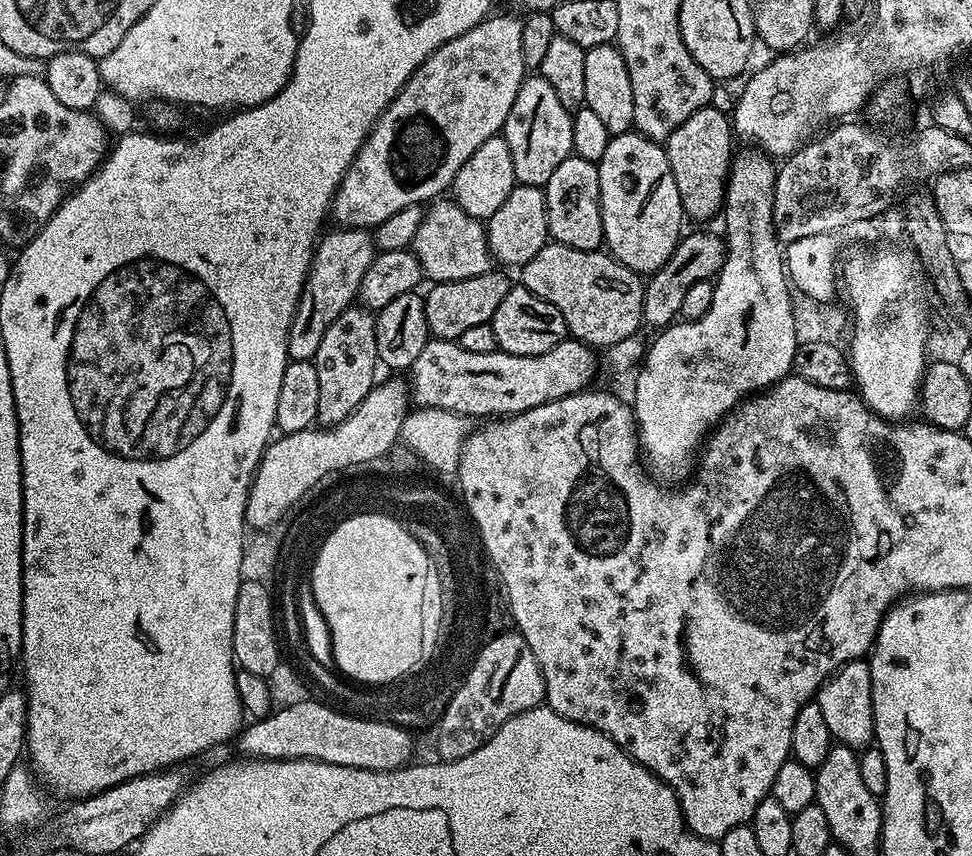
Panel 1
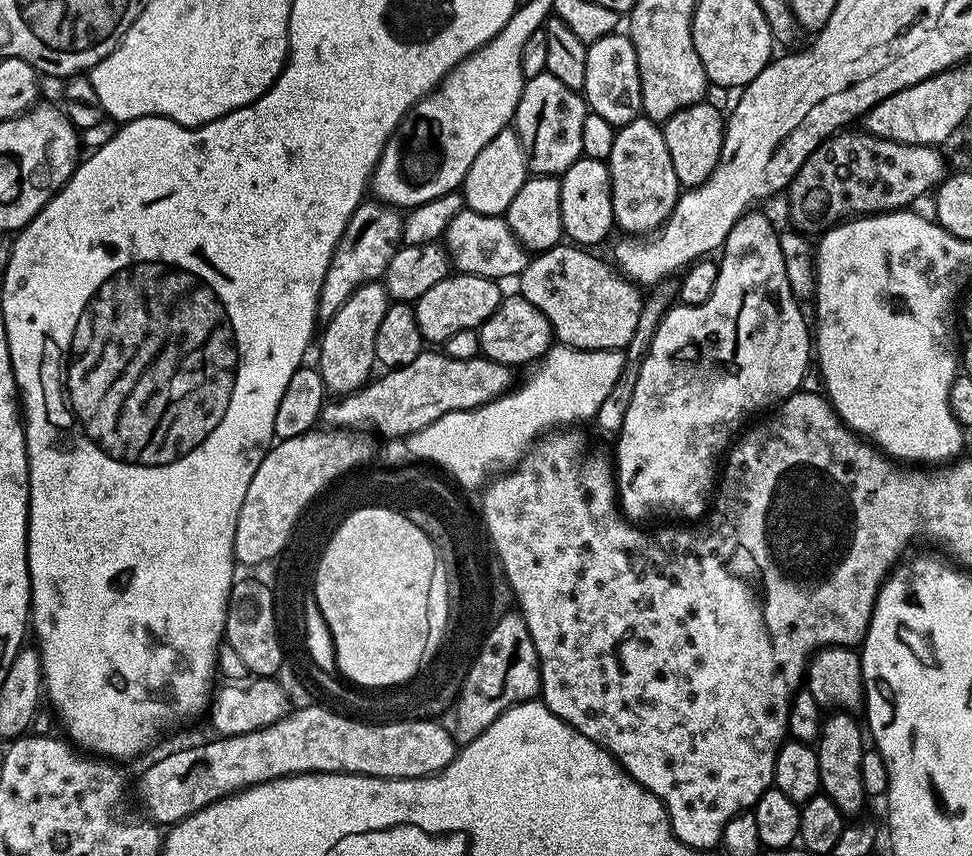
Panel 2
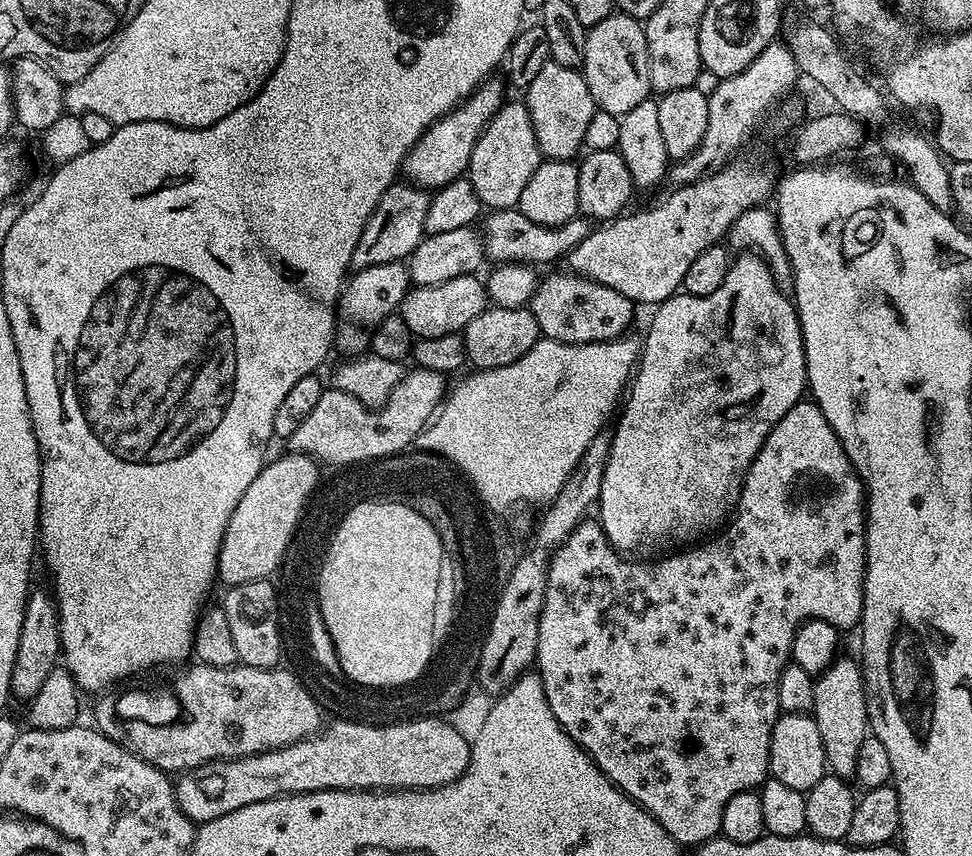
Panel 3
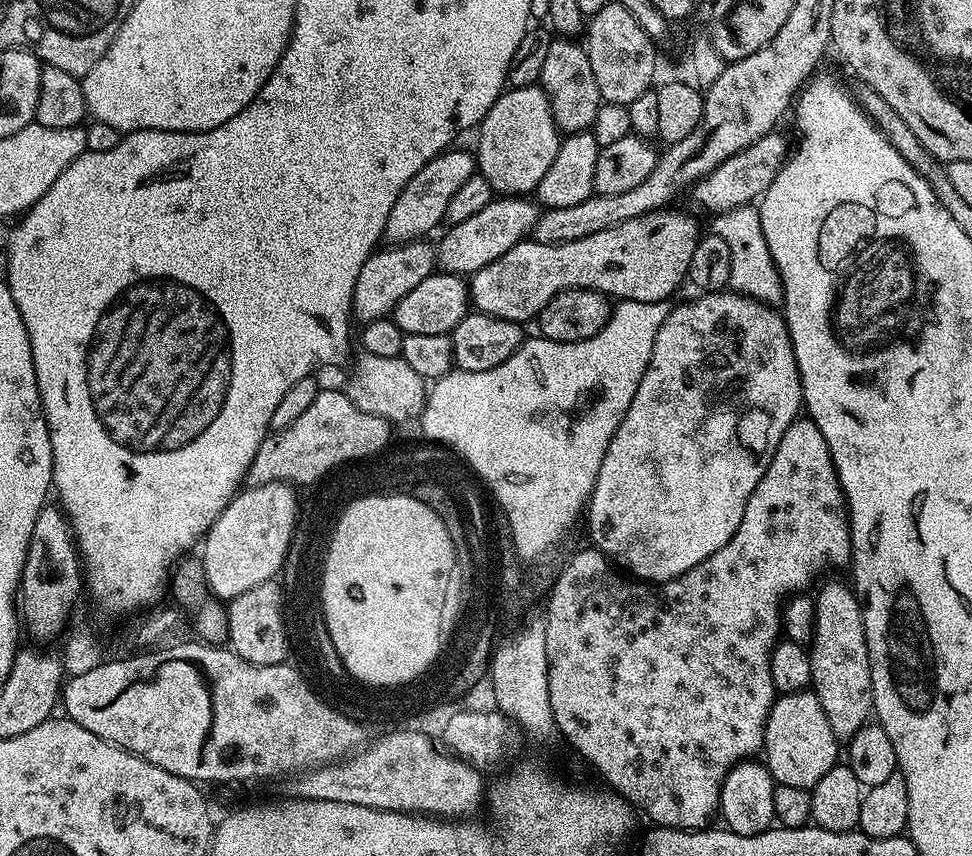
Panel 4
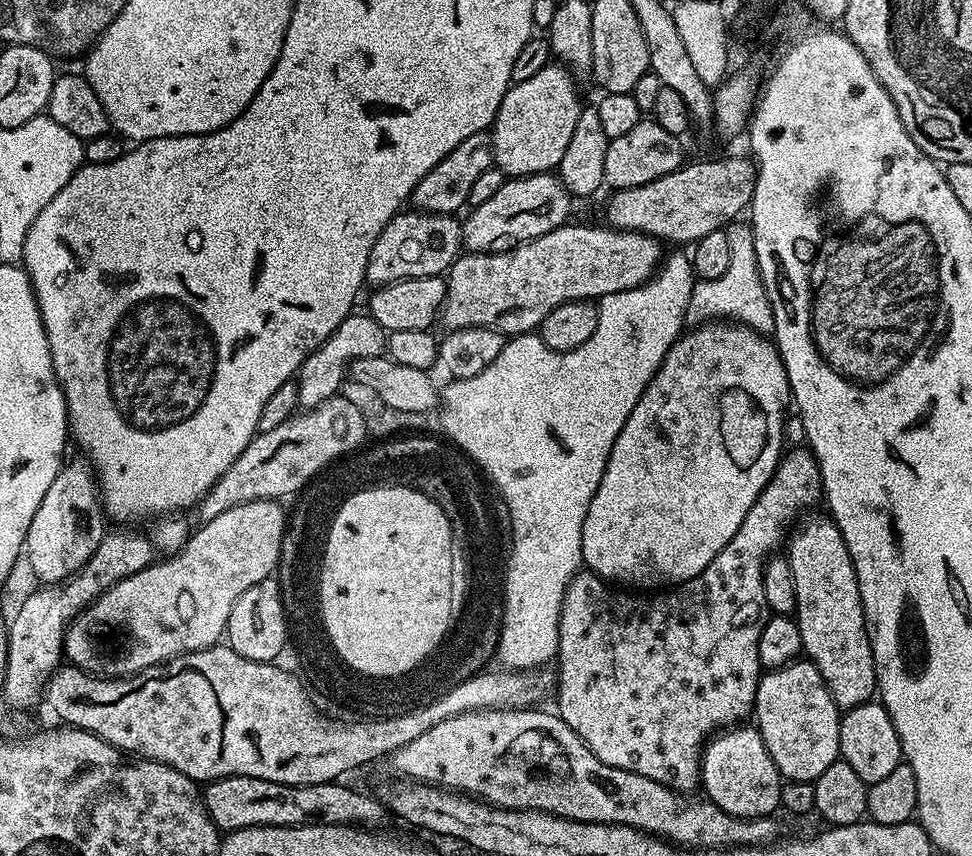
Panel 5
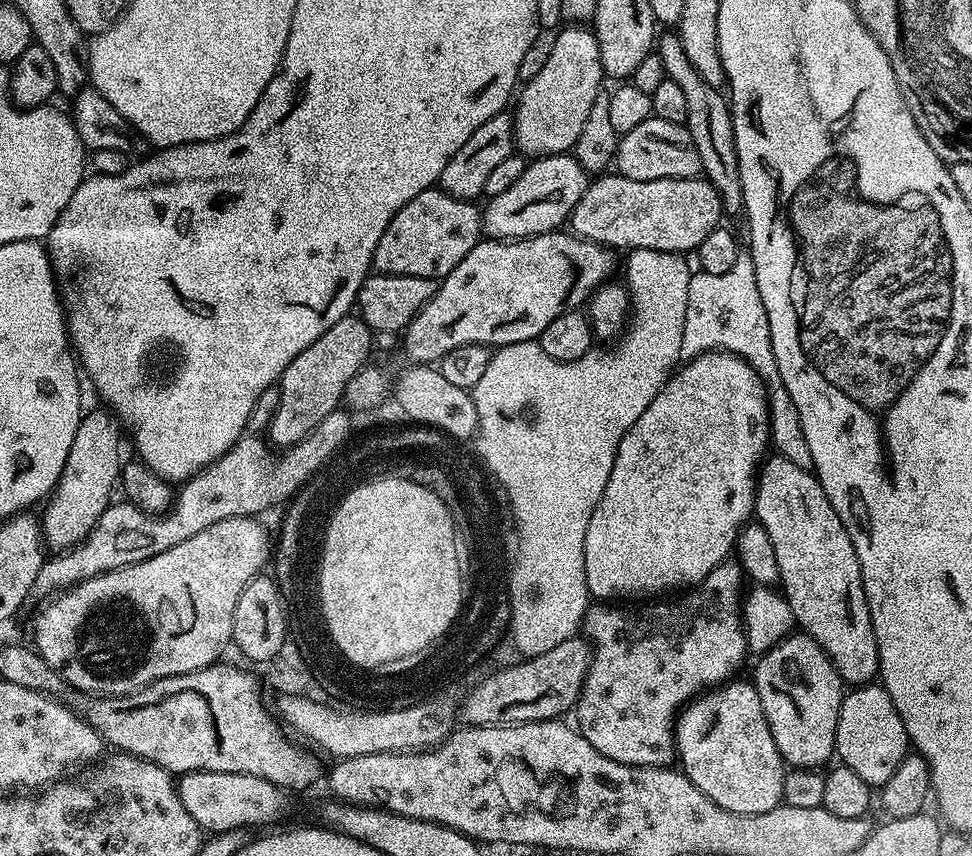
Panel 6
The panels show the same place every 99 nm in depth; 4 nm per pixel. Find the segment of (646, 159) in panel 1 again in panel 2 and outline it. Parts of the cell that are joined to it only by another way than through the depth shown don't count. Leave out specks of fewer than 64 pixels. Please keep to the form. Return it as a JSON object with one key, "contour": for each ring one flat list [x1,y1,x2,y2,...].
{"contour":[[641,114,634,122,623,124,621,128,615,129,614,150,610,150,610,158,606,163,612,179,615,227,621,233,651,234,667,222,680,196,682,185,674,174,674,162,670,162,670,150,666,150,664,130,657,121,649,120,647,116]]}

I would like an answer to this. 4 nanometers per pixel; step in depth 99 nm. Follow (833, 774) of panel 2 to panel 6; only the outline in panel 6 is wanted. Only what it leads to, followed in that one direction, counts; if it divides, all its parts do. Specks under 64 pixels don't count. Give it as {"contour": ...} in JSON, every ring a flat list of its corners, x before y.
{"contour":[[772,454,763,461,756,481,755,519,770,534,774,542,774,554,780,571,779,587,792,611,793,621,812,636,838,670,841,681,848,686,871,684,880,671,878,646,874,638,874,626,870,618,870,606,866,602,862,570,858,566,858,554,854,554,854,542,842,526,842,518,834,514,826,490,807,467,794,466,785,456]]}

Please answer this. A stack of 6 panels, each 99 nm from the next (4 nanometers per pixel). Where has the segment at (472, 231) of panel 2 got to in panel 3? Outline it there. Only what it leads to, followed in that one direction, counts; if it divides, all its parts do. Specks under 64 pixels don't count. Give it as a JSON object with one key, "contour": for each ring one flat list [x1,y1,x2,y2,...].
{"contour":[[519,207,492,210,483,217,482,239,484,241,484,254,489,261,497,265,502,264,531,264,541,266,551,260,563,261,568,253,582,242,593,230,593,225,585,217,576,215,570,222,562,226,538,226,538,222,530,222,526,214,522,214]]}

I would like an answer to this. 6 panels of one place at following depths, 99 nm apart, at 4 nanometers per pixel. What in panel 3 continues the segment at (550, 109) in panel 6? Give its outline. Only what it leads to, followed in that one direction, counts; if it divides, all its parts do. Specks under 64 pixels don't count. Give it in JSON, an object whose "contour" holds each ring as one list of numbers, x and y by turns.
{"contour":[[506,102,497,110,494,118,490,118,490,122,482,130,482,134,474,146,474,154,470,154,466,179,474,186,480,203,485,209,515,208,522,198,522,189,525,188,526,182,530,182,534,170,538,170,541,163,542,157,538,138,534,134,534,122,528,113,527,103,512,104,512,102]]}

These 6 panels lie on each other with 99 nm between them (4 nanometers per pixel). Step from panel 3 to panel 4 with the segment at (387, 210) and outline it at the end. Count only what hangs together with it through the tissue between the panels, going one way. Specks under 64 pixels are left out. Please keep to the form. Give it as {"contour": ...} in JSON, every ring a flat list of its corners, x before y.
{"contour":[[445,150,434,157,398,194,398,202,390,210,390,218,386,218,383,239,392,244,405,244,408,240,419,240,427,237,427,232,435,230,439,224,445,223,446,206,450,206,450,198,466,183,466,178,477,175,476,157,471,151,452,152]]}

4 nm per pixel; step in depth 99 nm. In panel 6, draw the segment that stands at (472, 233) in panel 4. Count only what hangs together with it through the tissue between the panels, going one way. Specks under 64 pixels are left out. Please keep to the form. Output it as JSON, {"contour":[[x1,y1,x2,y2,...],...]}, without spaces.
{"contour":[[563,152,533,159,522,170,522,178,518,178,514,186,487,201,488,209,485,207,482,212,483,235,511,242,563,229,589,183,590,174,578,163,575,155]]}

